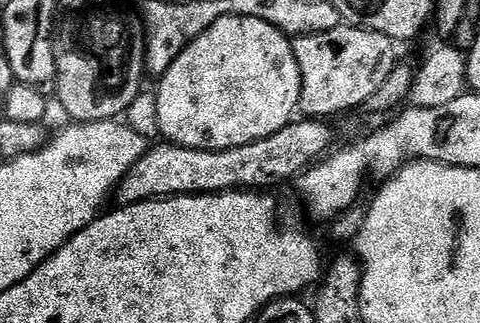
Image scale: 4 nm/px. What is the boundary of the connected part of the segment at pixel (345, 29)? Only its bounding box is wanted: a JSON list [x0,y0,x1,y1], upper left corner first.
[294,25,397,120]

